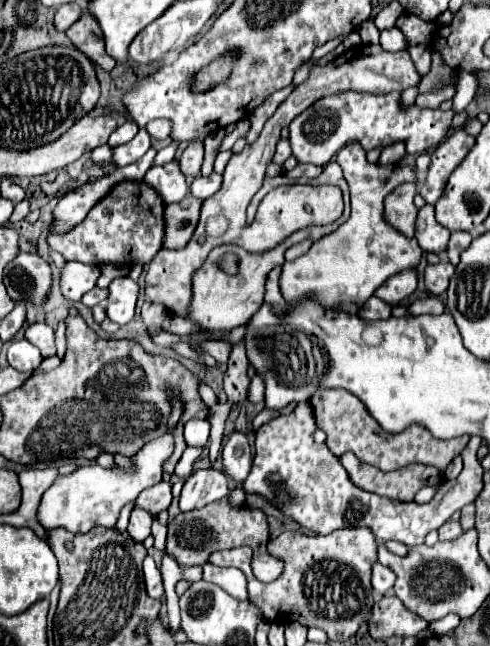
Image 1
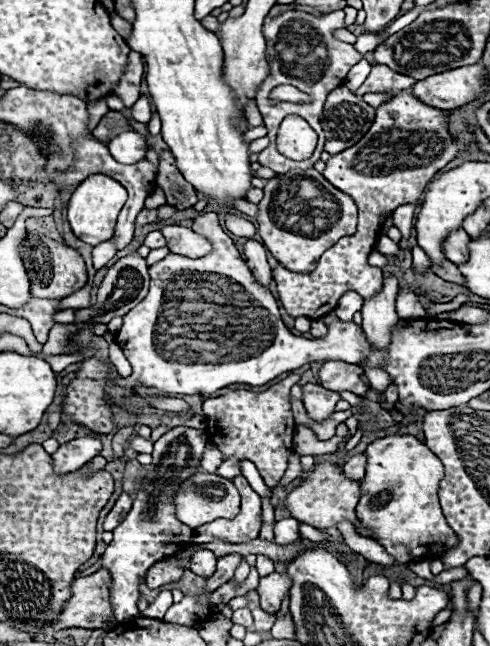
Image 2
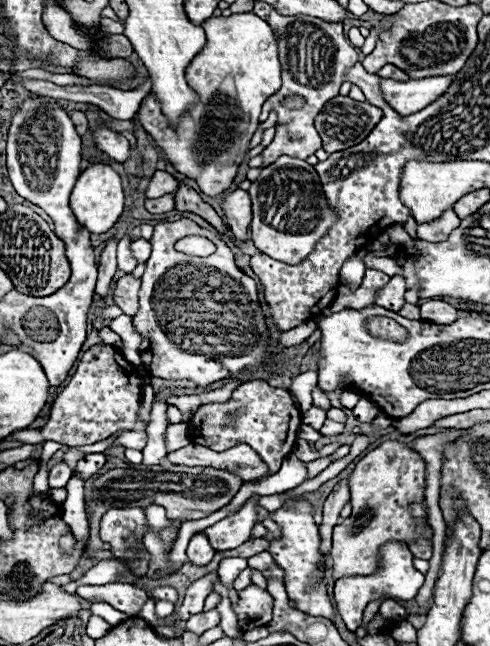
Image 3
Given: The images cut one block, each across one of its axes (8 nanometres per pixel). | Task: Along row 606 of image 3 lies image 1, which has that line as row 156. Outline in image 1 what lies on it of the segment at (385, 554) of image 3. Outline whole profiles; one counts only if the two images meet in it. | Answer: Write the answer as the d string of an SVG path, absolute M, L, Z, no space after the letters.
M358 142L342 148L336 162L342 166L344 178L350 184L350 218L336 232L314 242L306 254L292 262L284 262L280 274L280 292L288 304L300 302L306 294L312 294L328 308L340 306L340 312L358 314L374 290L380 288L390 276L418 268L422 260L418 242L414 238L408 240L382 220L384 196L402 182L416 182L416 174L408 166L400 164L370 164L364 148Z

